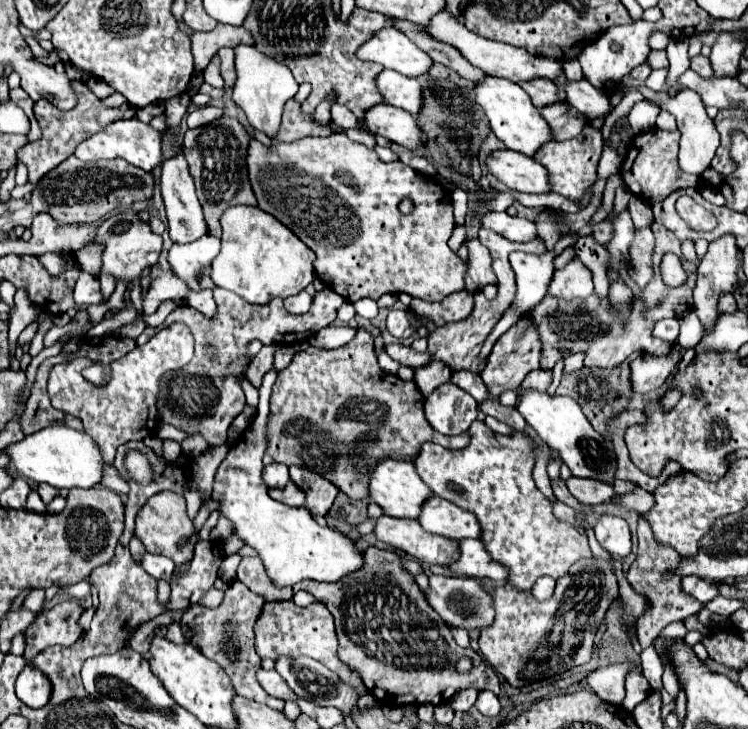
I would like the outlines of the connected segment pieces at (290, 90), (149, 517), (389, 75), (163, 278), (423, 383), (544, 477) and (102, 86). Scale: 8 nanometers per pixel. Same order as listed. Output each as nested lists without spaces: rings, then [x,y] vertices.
[[[240,45],[236,47],[236,73],[238,73],[238,81],[234,85],[232,99],[236,101],[236,105],[244,109],[250,125],[256,131],[262,131],[274,139],[282,121],[282,107],[298,91],[298,83],[294,81],[290,69],[284,63],[278,63],[262,55],[254,47]]]
[[[162,491],[152,495],[138,511],[136,515],[136,531],[134,535],[142,541],[142,545],[146,547],[148,553],[154,555],[166,555],[170,557],[174,563],[184,563],[192,557],[194,553],[194,545],[198,541],[192,521],[186,515],[186,501],[182,495],[174,493],[174,491]]]
[[[384,69],[376,75],[376,87],[384,97],[384,103],[402,107],[408,113],[416,115],[422,103],[422,91],[420,91],[420,83],[414,77],[406,77],[400,75],[398,71]]]
[[[162,273],[150,285],[142,309],[144,309],[146,315],[152,315],[158,309],[158,305],[162,301],[166,301],[166,299],[172,299],[172,301],[182,303],[184,297],[186,297],[186,291],[188,291],[188,285],[182,279],[178,279],[174,273]]]
[[[428,363],[424,367],[414,369],[416,371],[416,385],[422,391],[422,395],[426,397],[430,391],[434,391],[436,385],[450,381],[452,371],[444,365],[444,363]]]
[[[538,451],[538,463],[534,467],[534,481],[536,481],[536,487],[544,493],[544,497],[554,503],[556,497],[554,497],[554,491],[552,491],[552,485],[550,485],[550,477],[546,473],[546,461],[548,461],[546,451]]]
[[[90,77],[86,84],[99,99],[106,98],[115,91],[115,89],[110,87],[106,82],[95,77]]]

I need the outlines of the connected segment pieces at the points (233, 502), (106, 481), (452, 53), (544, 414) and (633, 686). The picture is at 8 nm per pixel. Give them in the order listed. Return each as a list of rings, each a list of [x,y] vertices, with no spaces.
[[[274,367],[270,371],[264,373],[262,377],[262,385],[260,385],[260,403],[256,407],[256,415],[252,419],[252,423],[248,425],[248,429],[242,433],[242,437],[230,447],[226,459],[220,463],[218,471],[216,471],[216,479],[214,479],[214,501],[218,503],[218,511],[220,515],[224,515],[232,527],[234,527],[234,535],[238,539],[242,539],[246,545],[250,545],[252,549],[258,551],[260,559],[264,561],[266,573],[270,575],[270,579],[278,585],[294,585],[300,583],[304,579],[314,579],[314,581],[338,581],[348,573],[354,573],[356,569],[360,569],[362,565],[362,555],[358,551],[358,547],[352,543],[352,539],[332,527],[320,527],[312,515],[308,513],[306,507],[286,507],[284,503],[274,501],[268,495],[268,489],[262,481],[262,455],[266,451],[266,415],[268,415],[268,401],[270,401],[270,389],[276,381],[276,371]]]
[[[106,465],[106,467],[102,469],[100,487],[112,489],[112,491],[116,491],[116,493],[128,493],[128,483],[126,483],[126,479],[120,477],[120,473],[118,473],[112,465]]]
[[[392,19],[394,21],[394,27],[404,31],[404,35],[408,35],[414,43],[418,43],[418,47],[422,51],[426,51],[434,61],[454,69],[456,73],[460,73],[464,79],[468,81],[478,81],[482,79],[482,71],[478,71],[478,67],[472,67],[458,49],[454,49],[452,45],[448,43],[442,43],[438,39],[434,39],[432,35],[428,35],[420,25],[412,23],[412,21],[406,21],[406,19]]]
[[[520,387],[516,409],[548,447],[554,447],[556,451],[560,451],[560,457],[570,467],[572,475],[592,477],[592,479],[600,479],[600,481],[608,481],[608,483],[614,481],[616,455],[610,447],[610,441],[606,441],[590,425],[590,421],[582,413],[582,407],[578,407],[578,403],[574,399],[560,397],[560,395],[552,397],[546,391]]]
[[[630,673],[626,677],[626,697],[624,697],[622,707],[632,711],[638,703],[642,703],[650,695],[650,691],[652,691],[652,687],[642,677],[642,673]]]

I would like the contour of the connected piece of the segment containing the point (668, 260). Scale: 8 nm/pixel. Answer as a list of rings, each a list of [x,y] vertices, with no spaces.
[[[664,255],[662,259],[662,279],[666,281],[666,285],[670,287],[678,287],[686,281],[686,275],[684,275],[684,269],[680,265],[680,259],[676,255]]]

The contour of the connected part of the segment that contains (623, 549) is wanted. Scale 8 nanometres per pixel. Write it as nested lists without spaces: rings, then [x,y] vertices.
[[[600,515],[594,533],[598,543],[614,557],[626,557],[630,553],[630,529],[622,517]]]

